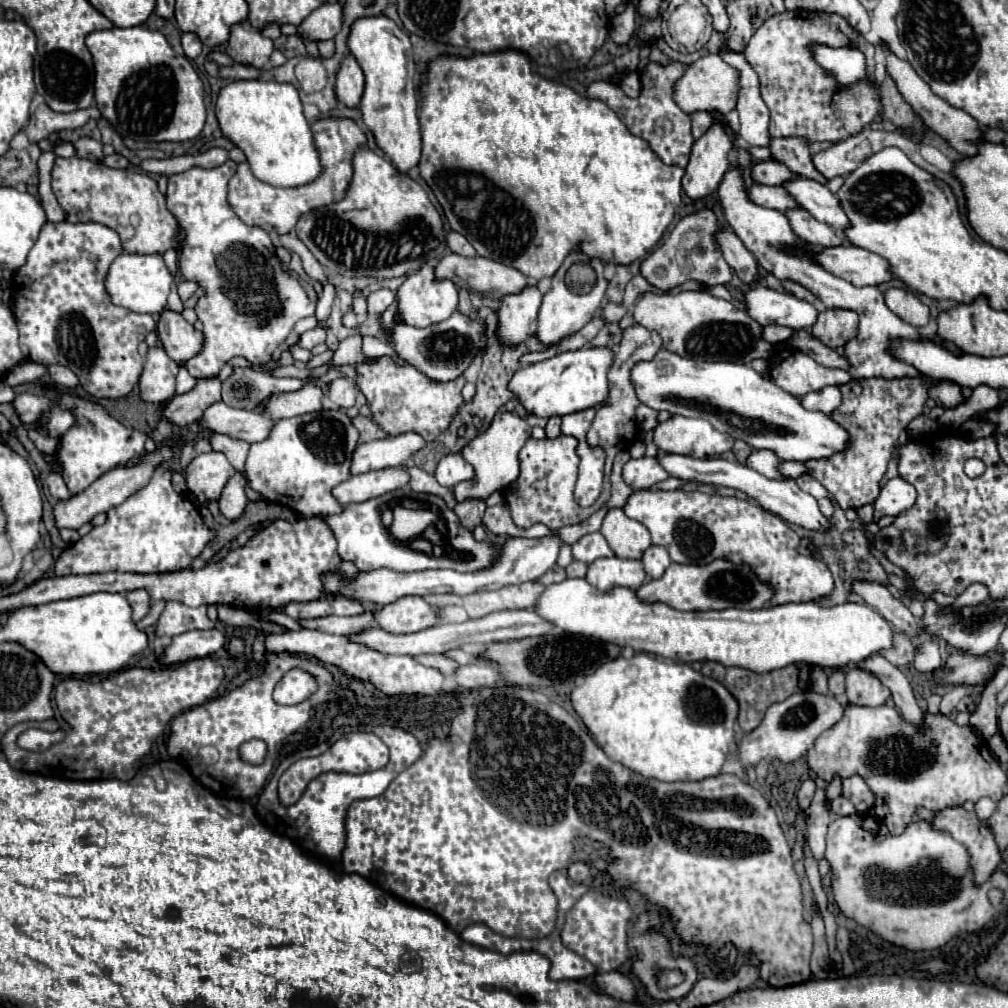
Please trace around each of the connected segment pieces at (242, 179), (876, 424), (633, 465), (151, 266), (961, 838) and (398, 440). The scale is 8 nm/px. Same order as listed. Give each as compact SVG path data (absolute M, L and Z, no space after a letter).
M319 119L313 123L313 143L319 151L321 159L321 175L301 187L273 187L269 183L261 183L249 169L249 163L239 163L237 173L229 181L229 203L239 215L239 219L247 225L261 227L267 233L287 235L297 225L297 219L309 209L317 209L321 205L329 205L345 197L345 189L351 181L351 159L353 151L365 143L365 133L357 121L351 119Z
M871 377L871 379L853 379L853 383L843 383L841 385L841 407L831 413L831 419L835 423L841 423L849 435L853 435L853 443L845 447L845 451L837 451L837 455L831 455L829 459L811 459L805 461L807 465L807 475L817 479L827 491L831 491L839 503L841 509L859 509L863 505L873 505L879 496L879 483L887 471L887 463L891 459L891 453L895 449L895 443L899 439L901 429L905 429L917 415L925 411L925 403L929 399L929 383L921 377L901 377L901 379L881 379L881 377Z
M657 457L629 459L623 467L623 479L631 489L647 489L659 481L665 481L669 473L661 467Z
M119 255L111 267L109 275L105 277L105 289L109 297L119 307L125 307L135 313L161 313L167 307L167 295L171 289L173 277L169 275L161 255Z
M947 807L947 809L939 811L939 813L935 813L935 817L933 817L931 823L933 823L933 829L937 829L937 831L949 831L955 841L959 841L961 845L965 845L965 849L969 853L969 867L973 871L975 885L985 883L993 875L995 867L1001 861L1001 855L999 855L997 843L993 839L993 833L989 831L989 827L983 827L983 821L977 819L977 815L967 813L963 807Z
M403 433L397 437L387 437L371 443L359 443L353 451L351 475L367 473L385 467L401 467L411 455L425 447L425 441L417 433Z

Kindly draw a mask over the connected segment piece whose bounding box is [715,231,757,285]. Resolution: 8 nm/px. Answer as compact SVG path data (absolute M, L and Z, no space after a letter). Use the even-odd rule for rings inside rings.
M717 231L715 235L717 245L721 247L721 253L729 267L737 273L737 277L745 283L755 283L757 281L757 261L755 257L745 249L741 239L735 233L727 231Z

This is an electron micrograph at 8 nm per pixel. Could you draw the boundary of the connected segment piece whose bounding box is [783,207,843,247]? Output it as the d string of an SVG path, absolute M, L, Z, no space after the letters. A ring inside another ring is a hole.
M795 207L793 211L783 211L783 215L789 219L793 233L797 237L805 239L813 247L829 247L829 245L841 245L843 243L843 237L833 227L813 219L801 207Z

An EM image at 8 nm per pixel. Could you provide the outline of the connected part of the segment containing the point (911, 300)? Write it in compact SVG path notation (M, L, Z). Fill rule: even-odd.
M891 287L885 291L885 303L897 317L913 327L927 325L929 321L929 307L923 305L911 291Z

